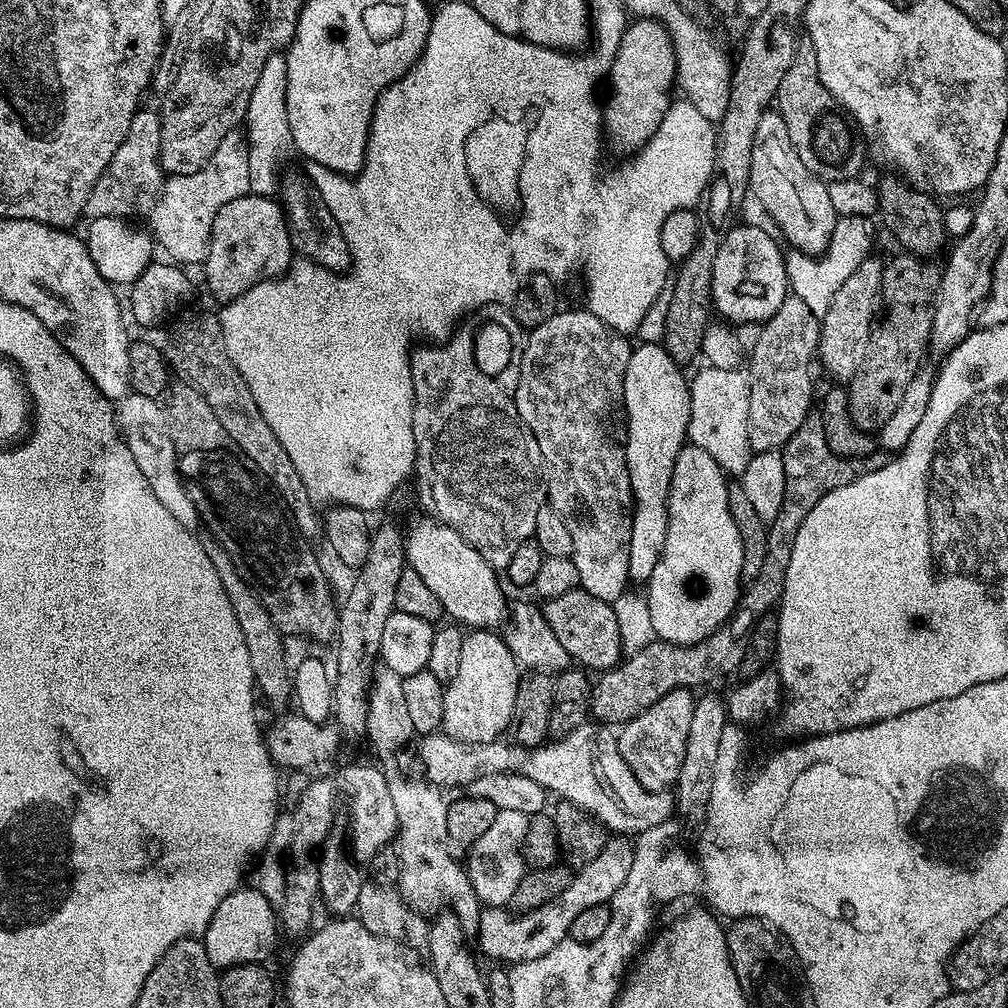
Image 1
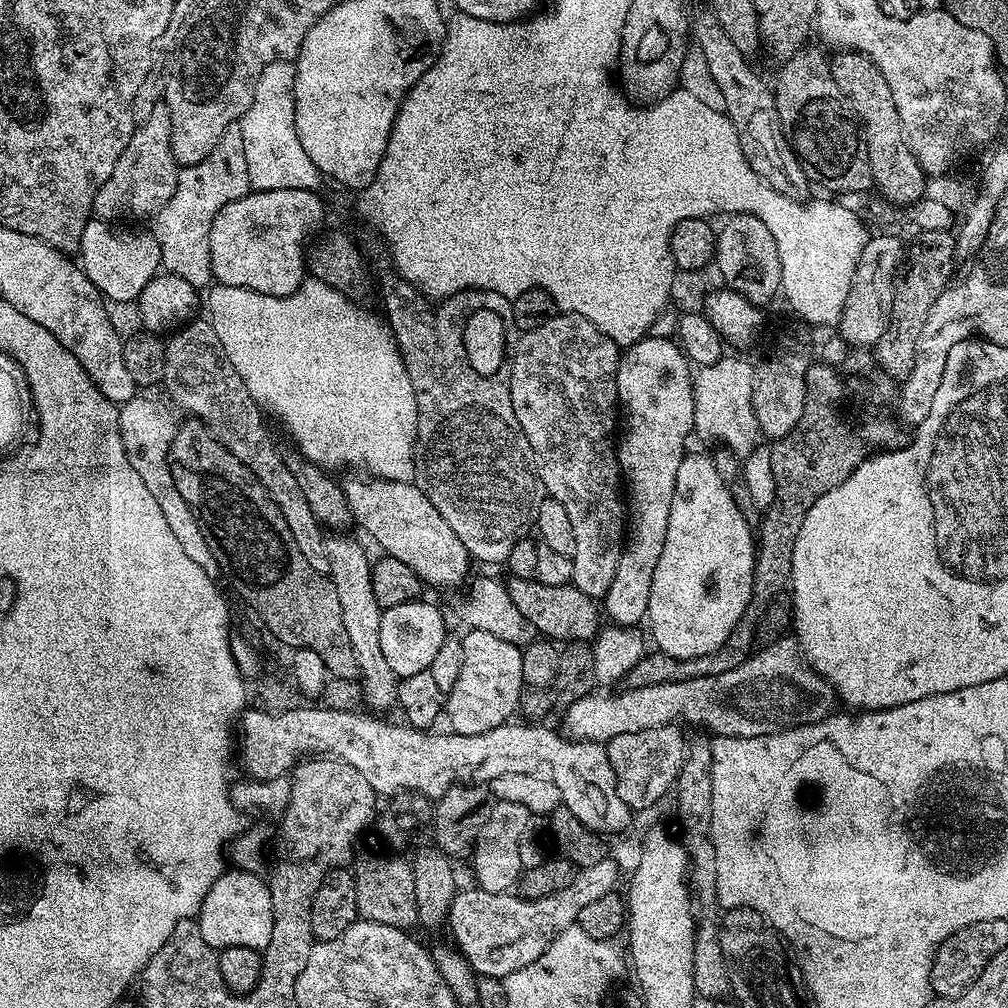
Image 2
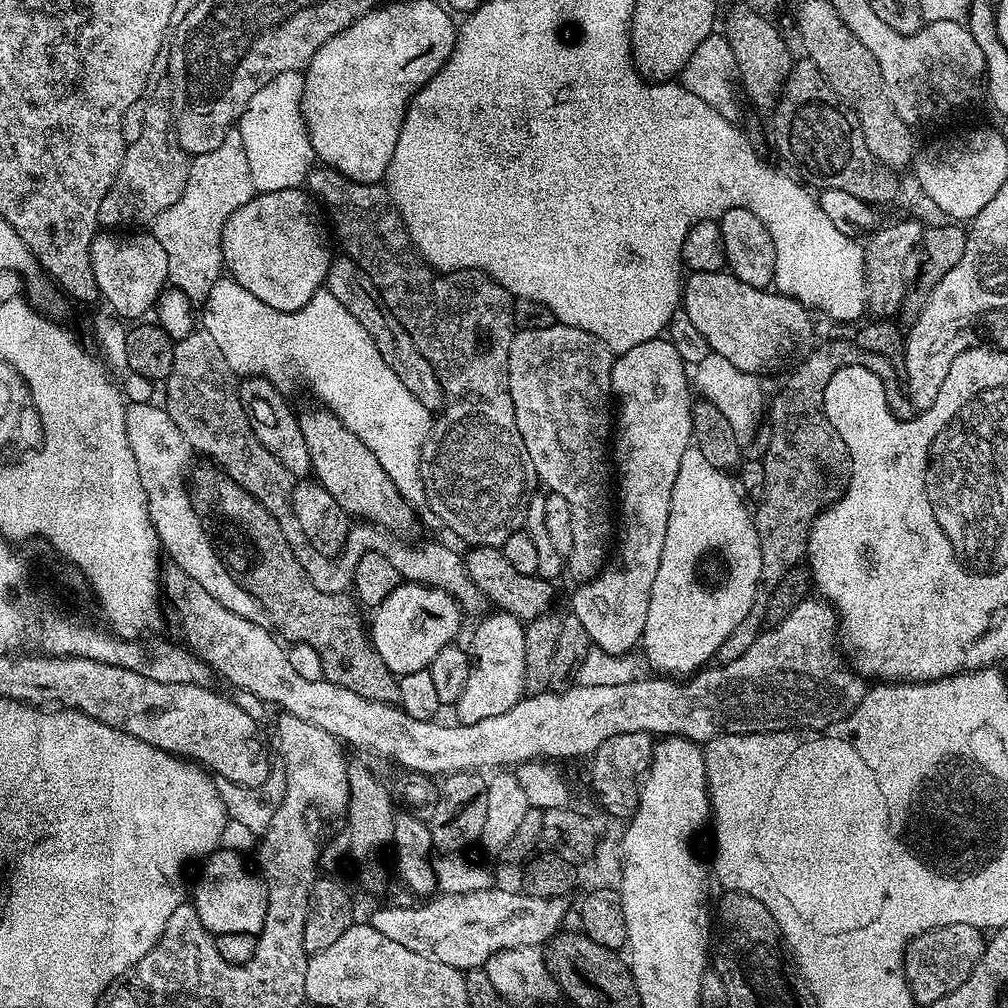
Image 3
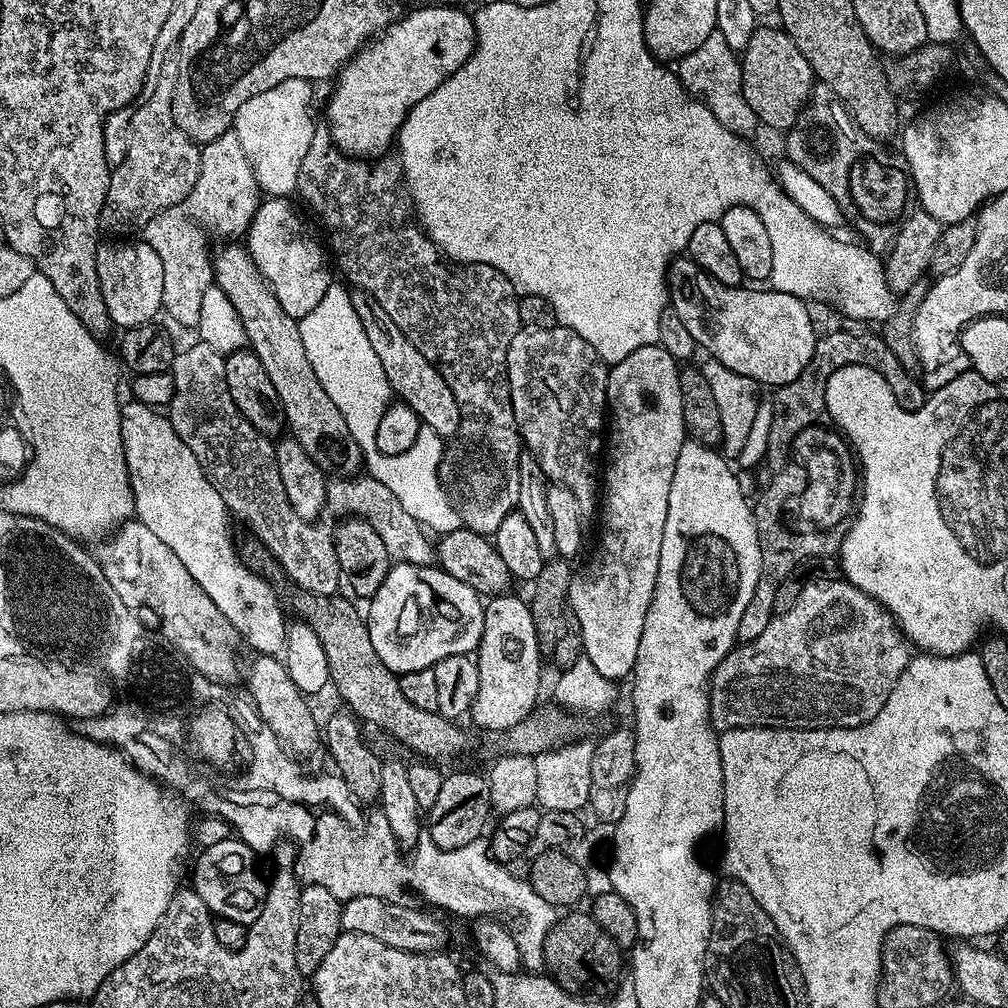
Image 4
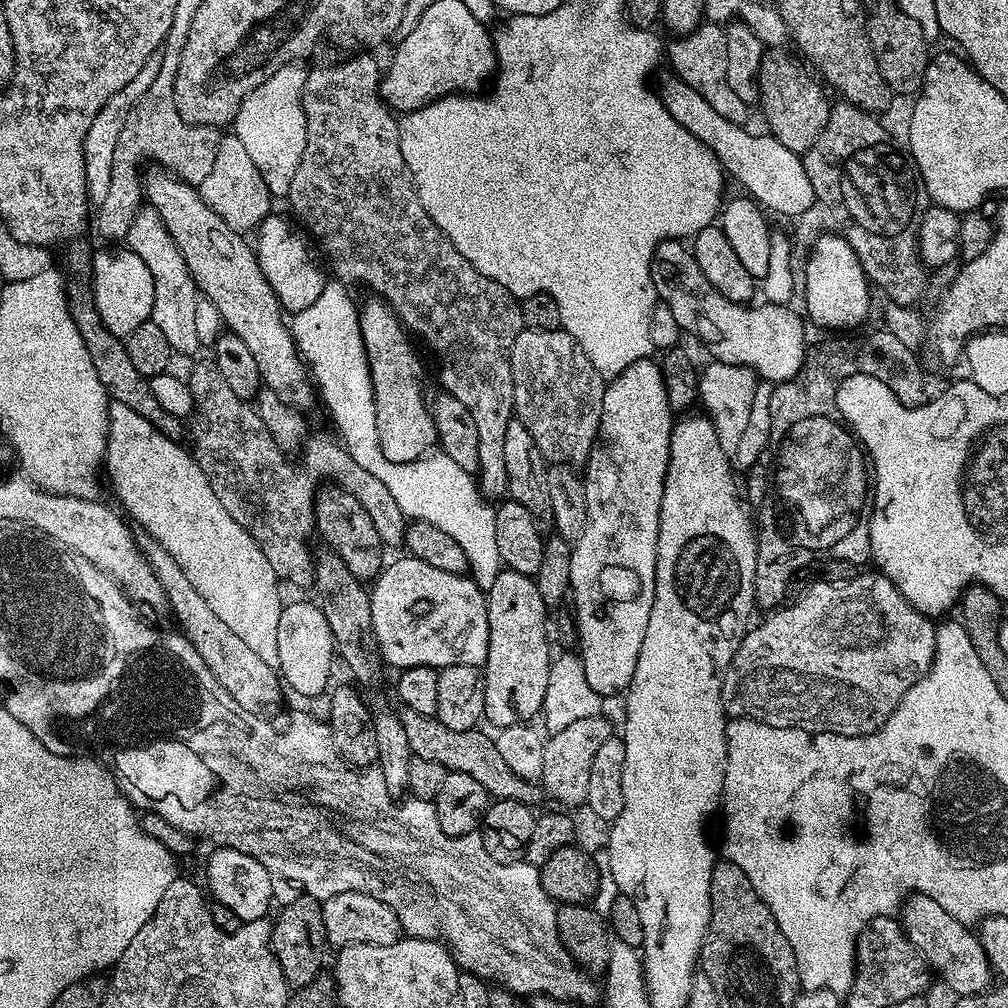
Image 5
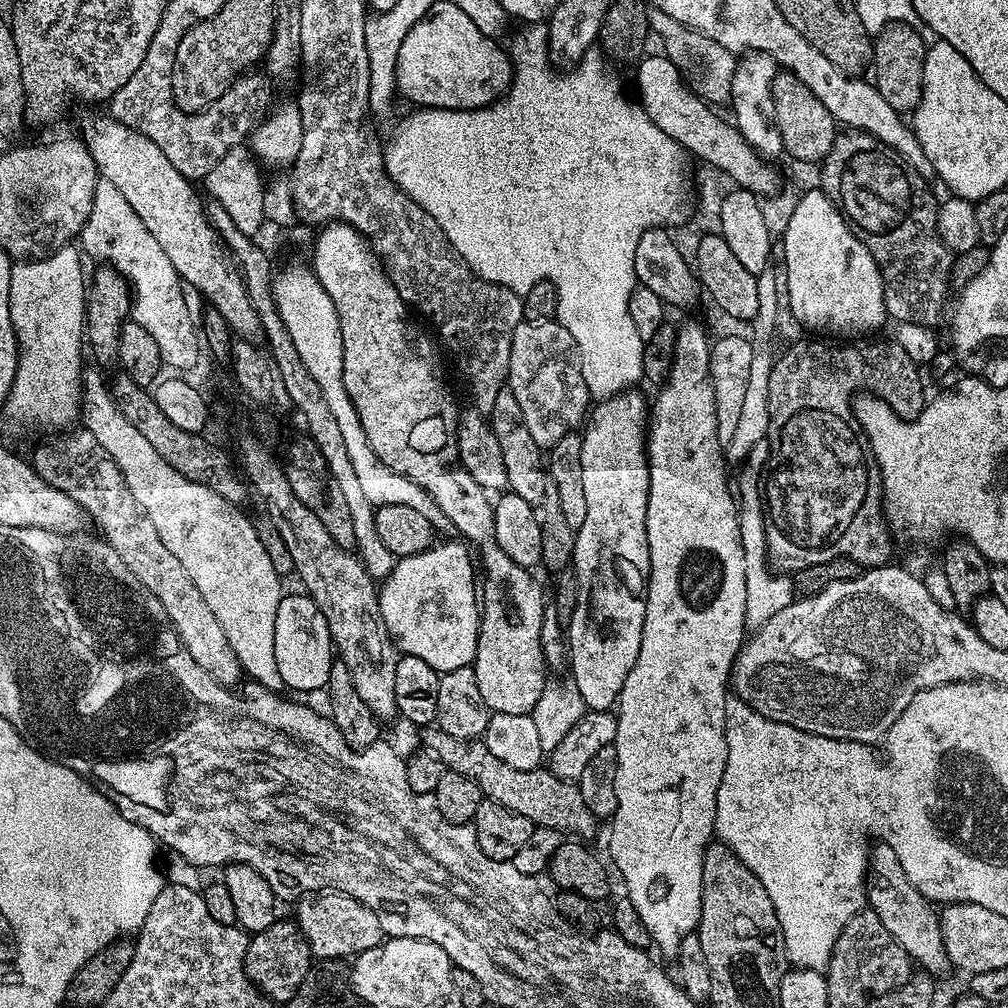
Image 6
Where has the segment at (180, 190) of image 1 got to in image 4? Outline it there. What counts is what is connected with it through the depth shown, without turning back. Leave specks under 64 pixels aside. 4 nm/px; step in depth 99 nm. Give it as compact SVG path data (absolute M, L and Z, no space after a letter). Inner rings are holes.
M230 130L200 150L200 169L194 190L181 202L154 214L142 229L142 240L158 252L162 260L165 281L162 287L163 311L176 324L190 330L196 328L202 314L202 294L213 287L213 253L208 252L208 232L224 238L240 238L245 235L262 203L262 193L250 170L250 161L242 151L238 134Z

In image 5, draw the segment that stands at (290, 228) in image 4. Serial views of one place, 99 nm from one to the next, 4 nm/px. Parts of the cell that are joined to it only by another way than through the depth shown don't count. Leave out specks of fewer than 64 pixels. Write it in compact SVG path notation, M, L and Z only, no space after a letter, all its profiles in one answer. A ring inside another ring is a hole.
M269 214L264 217L255 233L257 236L256 240L254 239L254 251L262 274L266 274L266 282L270 282L274 294L280 300L281 309L285 313L295 314L306 310L306 306L311 306L316 301L318 294L322 294L326 287L326 280L319 262L316 261L317 249L313 241L287 215L285 216Z

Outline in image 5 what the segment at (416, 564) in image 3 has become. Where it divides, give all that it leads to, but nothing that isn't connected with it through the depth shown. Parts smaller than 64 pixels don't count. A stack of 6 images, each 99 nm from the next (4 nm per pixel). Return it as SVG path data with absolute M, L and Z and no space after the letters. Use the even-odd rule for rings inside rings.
M309 439L307 441L306 451L303 453L303 456L305 455L304 464L302 463L303 472L307 476L314 477L317 482L338 482L340 487L347 488L348 491L355 494L358 502L362 502L366 514L370 514L380 535L380 541L389 549L396 547L399 549L404 542L406 527L403 510L398 506L398 502L394 502L390 490L386 490L386 486L382 486L382 482L378 482L378 478L374 478L374 474L370 474L368 470L362 470L362 466L358 466L358 462L354 462L348 449L337 443L335 439L333 440Z

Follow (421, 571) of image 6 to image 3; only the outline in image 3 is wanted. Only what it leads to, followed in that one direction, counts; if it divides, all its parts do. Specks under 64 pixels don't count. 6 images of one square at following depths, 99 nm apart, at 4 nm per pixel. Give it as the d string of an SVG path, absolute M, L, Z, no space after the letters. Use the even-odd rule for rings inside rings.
M401 582L371 613L372 624L370 620L370 635L372 637L372 646L386 662L386 666L395 672L397 677L406 674L414 674L414 670L422 670L431 664L434 654L442 650L442 646L453 643L457 639L456 635L460 632L460 616L462 609L459 602L446 590L441 588L432 588L428 584L413 584L411 582Z

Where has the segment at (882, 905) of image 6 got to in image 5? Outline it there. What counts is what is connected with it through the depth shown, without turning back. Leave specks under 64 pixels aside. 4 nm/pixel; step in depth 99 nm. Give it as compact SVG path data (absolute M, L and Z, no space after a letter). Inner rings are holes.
M912 894L905 899L898 919L908 940L920 951L929 969L936 972L946 986L950 986L958 996L973 996L987 992L994 980L994 973L988 963L979 935L969 925L964 924L954 914L942 910L938 902L929 896Z

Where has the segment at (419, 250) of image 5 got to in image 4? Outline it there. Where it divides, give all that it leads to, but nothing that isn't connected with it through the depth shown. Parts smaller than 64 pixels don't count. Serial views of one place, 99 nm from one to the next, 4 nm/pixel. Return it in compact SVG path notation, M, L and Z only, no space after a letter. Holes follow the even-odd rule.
M318 126L310 141L310 150L306 150L306 158L302 158L302 170L298 170L296 192L324 223L328 231L326 244L334 257L335 267L344 271L353 289L368 292L375 298L378 306L390 314L394 326L398 326L398 330L418 346L421 354L438 369L442 378L446 378L446 386L454 390L454 398L458 398L460 407L460 428L444 449L440 481L456 505L461 525L471 532L491 537L498 526L502 526L502 518L517 511L518 502L522 441L516 428L506 366L510 342L514 342L514 334L518 334L522 327L518 318L516 287L506 274L494 270L494 266L458 264L444 255L417 223L412 196L404 181L404 167L395 155L385 154L371 163L364 158L348 156L332 140L327 127Z

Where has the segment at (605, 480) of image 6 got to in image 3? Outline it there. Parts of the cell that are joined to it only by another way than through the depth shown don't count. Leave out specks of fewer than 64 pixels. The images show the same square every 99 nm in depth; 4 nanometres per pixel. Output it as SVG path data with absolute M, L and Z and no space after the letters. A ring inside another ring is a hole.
M657 338L650 342L638 342L631 350L619 353L612 361L612 394L618 411L614 416L614 439L610 444L610 456L614 461L614 472L618 480L618 539L614 544L614 559L594 577L593 580L581 583L580 588L572 596L571 615L586 626L586 634L590 634L593 645L600 647L606 654L622 656L631 653L632 647L639 645L644 638L644 627L646 626L646 610L650 610L650 590L654 586L654 574L658 574L658 566L662 562L662 546L666 542L666 526L670 522L670 502L674 494L674 482L678 478L678 465L682 463L682 454L693 443L692 436L692 406L694 403L694 392L690 387L690 372L684 360L674 350L674 346L667 338Z

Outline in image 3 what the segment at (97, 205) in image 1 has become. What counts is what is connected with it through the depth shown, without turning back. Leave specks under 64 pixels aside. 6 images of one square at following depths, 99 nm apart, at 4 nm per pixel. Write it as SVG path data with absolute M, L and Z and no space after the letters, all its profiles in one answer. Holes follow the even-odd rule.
M167 103L143 105L144 120L139 121L140 133L138 138L129 143L124 149L122 166L106 194L102 198L102 206L98 206L98 218L101 225L108 230L132 230L135 224L151 225L162 214L162 210L170 210L178 198L182 198L182 190L186 190L186 178L190 157L182 150L176 137L176 125L172 122L172 109Z

